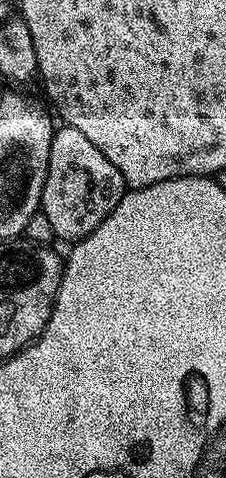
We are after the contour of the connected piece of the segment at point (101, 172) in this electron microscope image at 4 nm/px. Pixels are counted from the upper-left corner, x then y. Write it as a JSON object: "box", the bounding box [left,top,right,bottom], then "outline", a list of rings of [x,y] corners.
{"box":[40,125,126,243],"outline":[[[64,125],[52,134],[50,143],[50,163],[46,171],[46,183],[42,187],[40,209],[50,219],[53,238],[75,243],[90,235],[100,226],[102,219],[118,207],[123,199],[126,186],[122,171],[74,127]]]}

